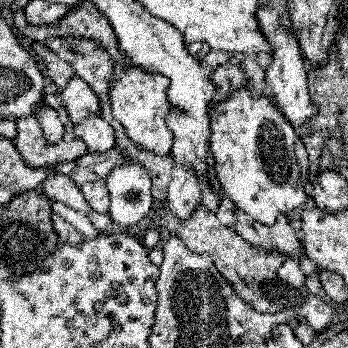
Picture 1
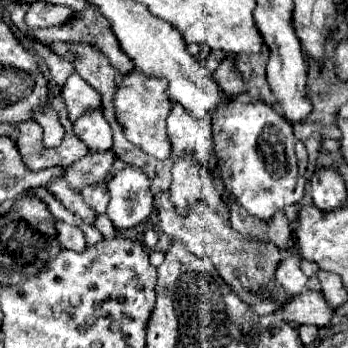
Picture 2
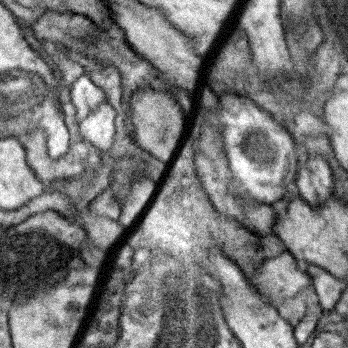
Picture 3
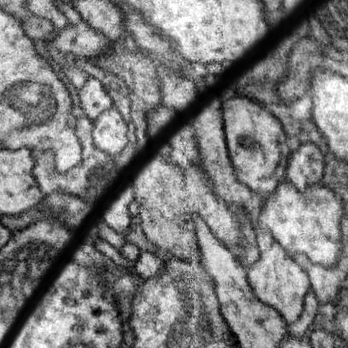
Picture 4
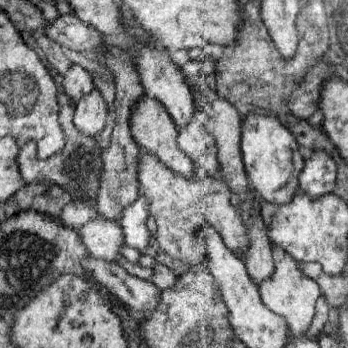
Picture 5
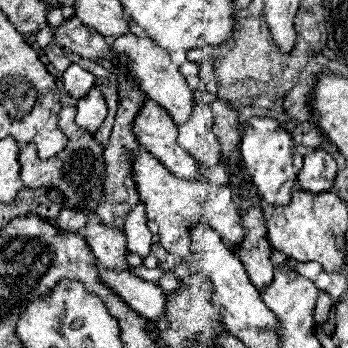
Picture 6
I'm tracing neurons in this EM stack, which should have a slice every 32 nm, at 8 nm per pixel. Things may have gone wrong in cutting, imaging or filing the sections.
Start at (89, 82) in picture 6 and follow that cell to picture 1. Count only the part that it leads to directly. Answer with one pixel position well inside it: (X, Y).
(81, 102)

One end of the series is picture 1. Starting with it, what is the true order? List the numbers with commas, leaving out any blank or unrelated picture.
1, 2, 3, 4, 5, 6

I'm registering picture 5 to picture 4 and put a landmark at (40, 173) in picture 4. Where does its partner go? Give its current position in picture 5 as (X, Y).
(23, 159)

